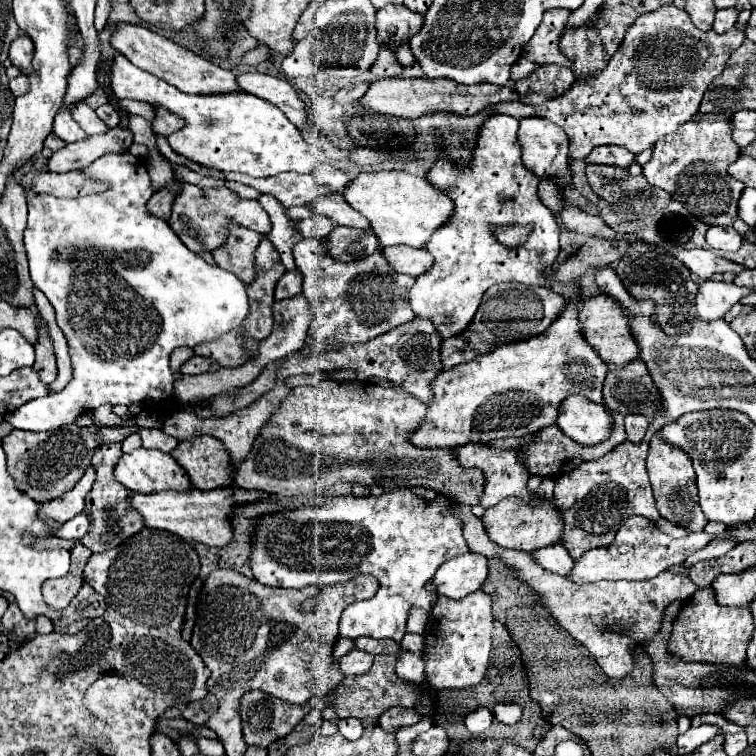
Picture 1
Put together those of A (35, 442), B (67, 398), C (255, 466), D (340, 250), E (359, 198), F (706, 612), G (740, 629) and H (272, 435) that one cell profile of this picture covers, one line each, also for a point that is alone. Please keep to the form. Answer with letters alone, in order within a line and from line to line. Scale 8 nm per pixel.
A
B
C H
D
E
F G

